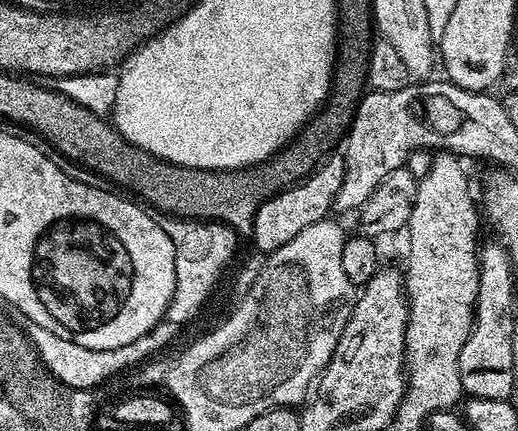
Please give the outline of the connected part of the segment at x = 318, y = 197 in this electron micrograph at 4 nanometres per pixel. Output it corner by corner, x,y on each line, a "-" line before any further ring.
332,155
304,181
283,190
276,197
271,197
263,204
261,211
257,211
249,234
250,240
255,240
255,245
259,248
256,250
263,255
276,253
281,247
285,247
285,243
289,243
289,239
293,239
293,235
301,235
305,227
324,220
330,214
327,212
332,212
335,196
337,191
341,191
342,182
343,158

